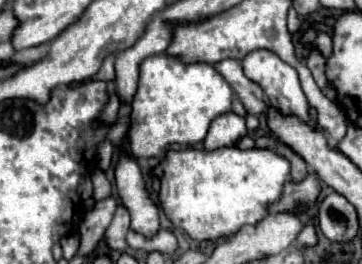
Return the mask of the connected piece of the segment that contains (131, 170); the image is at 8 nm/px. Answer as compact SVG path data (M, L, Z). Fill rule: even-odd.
M122 156L116 166L116 186L122 204L132 216L130 228L144 236L156 234L160 228L158 206L154 204L150 192L146 190L146 182L138 164L128 156Z

